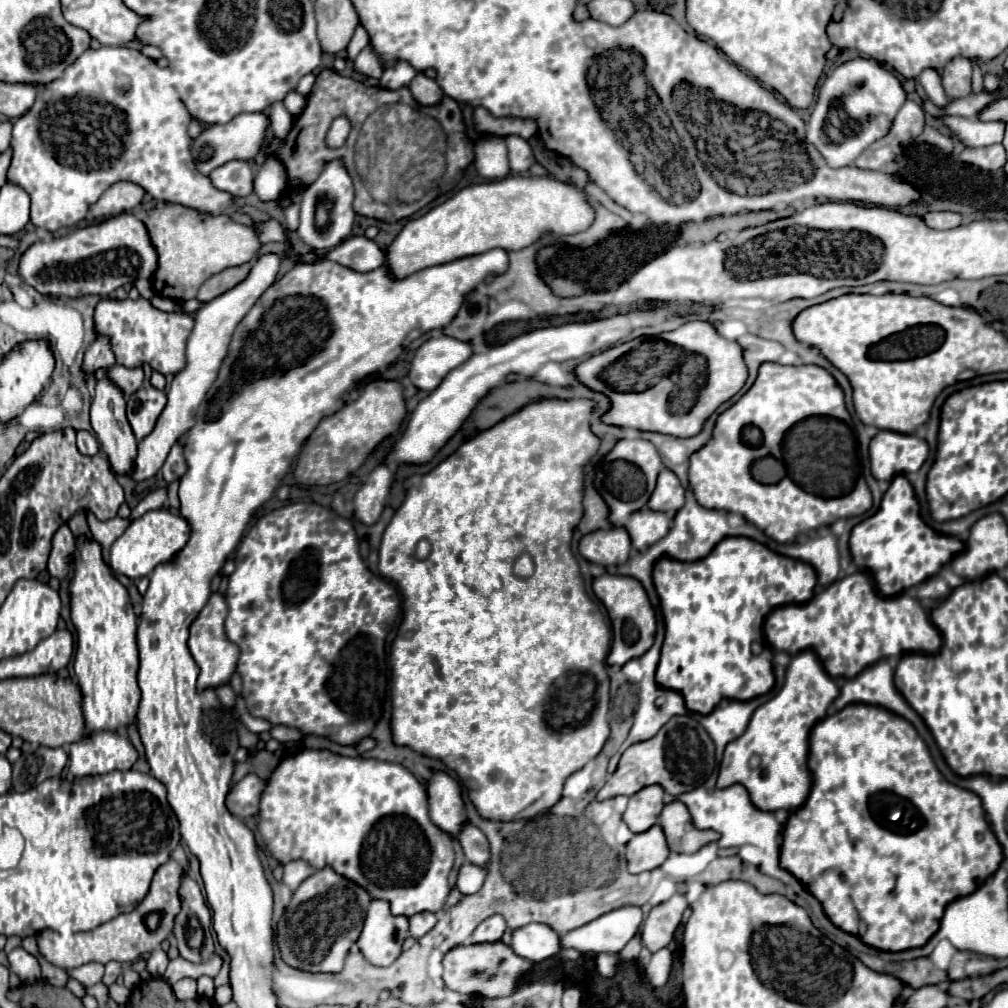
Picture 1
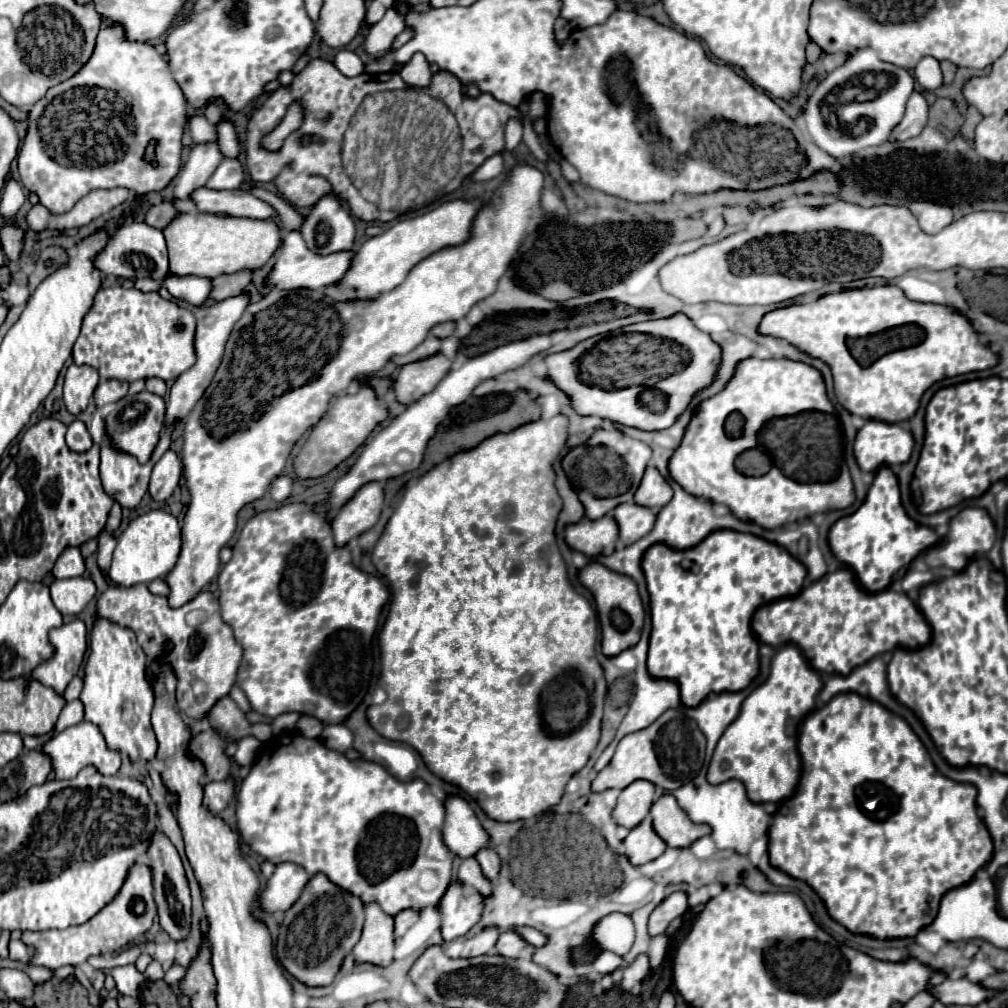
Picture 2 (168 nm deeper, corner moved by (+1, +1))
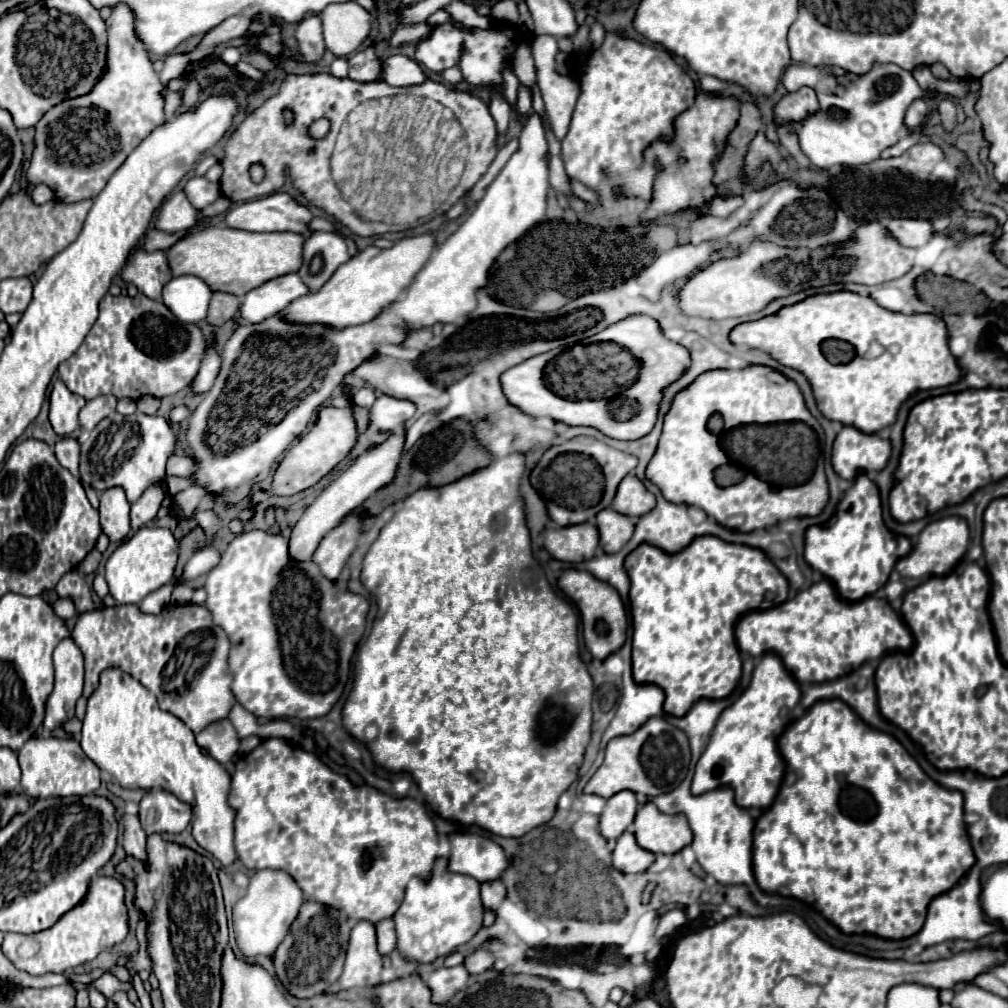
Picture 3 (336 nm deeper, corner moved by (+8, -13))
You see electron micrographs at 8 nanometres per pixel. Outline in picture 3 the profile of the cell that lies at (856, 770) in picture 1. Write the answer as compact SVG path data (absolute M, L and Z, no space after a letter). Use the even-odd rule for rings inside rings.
M840 699L814 703L812 709L804 717L792 721L786 727L784 735L778 741L778 747L786 763L782 787L774 803L762 813L762 817L756 821L756 827L754 827L754 845L752 845L754 877L760 889L766 893L778 893L782 897L794 897L794 899L800 899L812 905L846 935L868 933L868 935L876 935L882 939L906 939L906 937L916 935L926 921L926 909L930 901L950 891L976 863L970 837L968 837L968 827L964 821L962 793L944 789L936 781L932 781L892 735L878 731L870 727L868 723L864 723L846 703L840 703Z

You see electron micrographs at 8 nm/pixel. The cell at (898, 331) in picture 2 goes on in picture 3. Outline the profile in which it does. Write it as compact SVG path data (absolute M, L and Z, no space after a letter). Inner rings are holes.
M850 291L814 295L802 303L780 309L776 315L742 323L734 327L734 331L730 333L730 341L736 345L748 345L752 349L762 349L782 365L804 373L812 383L812 391L822 415L832 421L840 421L842 425L856 427L864 433L878 433L884 427L890 427L898 417L900 405L916 391L946 387L960 381L964 375L962 367L958 365L958 359L950 353L948 329L942 317L892 313L880 307L872 297L862 297ZM826 339L848 341L856 349L856 357L846 365L832 365L822 353L822 343ZM874 343L882 347L882 353L876 357L870 357L870 345Z

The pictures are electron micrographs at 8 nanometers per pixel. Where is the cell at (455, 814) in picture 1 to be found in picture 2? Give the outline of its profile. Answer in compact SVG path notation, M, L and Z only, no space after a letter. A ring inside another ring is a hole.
M449 797L445 803L445 811L447 815L443 825L443 841L453 855L461 859L473 857L477 851L489 845L487 831L465 799Z

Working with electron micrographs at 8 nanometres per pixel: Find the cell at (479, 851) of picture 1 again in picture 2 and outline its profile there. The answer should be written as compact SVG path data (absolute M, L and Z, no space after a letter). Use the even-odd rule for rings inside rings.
M487 847L487 849L481 849L477 855L475 855L475 859L479 861L479 865L481 865L481 869L483 869L483 875L489 879L489 881L493 881L497 875L499 875L499 869L501 869L501 863L499 863L499 857L497 857L497 853L495 853L495 849L491 847Z

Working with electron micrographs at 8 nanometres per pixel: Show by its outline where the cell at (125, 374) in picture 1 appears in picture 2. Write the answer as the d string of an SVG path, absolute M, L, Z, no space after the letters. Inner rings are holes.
M101 381L101 387L95 389L95 403L97 407L103 407L107 403L115 403L119 401L121 397L127 395L127 389L129 389L129 383L125 381Z

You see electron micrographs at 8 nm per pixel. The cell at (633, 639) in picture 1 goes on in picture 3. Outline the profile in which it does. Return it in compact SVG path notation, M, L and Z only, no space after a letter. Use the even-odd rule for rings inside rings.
M568 569L560 579L558 587L576 603L580 615L582 615L582 625L584 625L584 641L588 651L594 655L594 659L604 661L608 655L618 651L624 641L626 641L626 629L628 629L628 619L626 619L626 609L622 605L622 599L618 591L590 575L588 571L578 571L578 569Z

